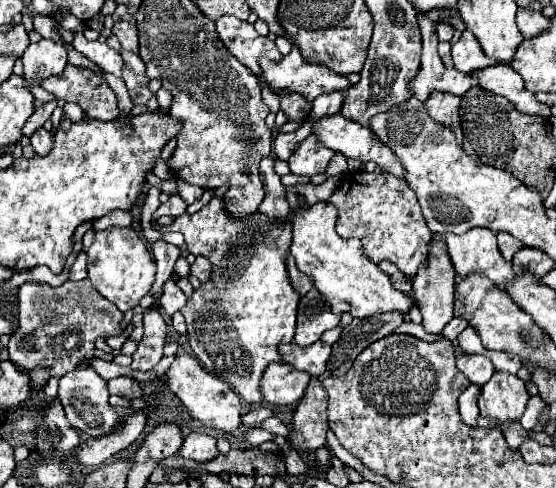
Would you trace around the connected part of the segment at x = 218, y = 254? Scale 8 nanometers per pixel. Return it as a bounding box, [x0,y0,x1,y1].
[151,197,299,403]

